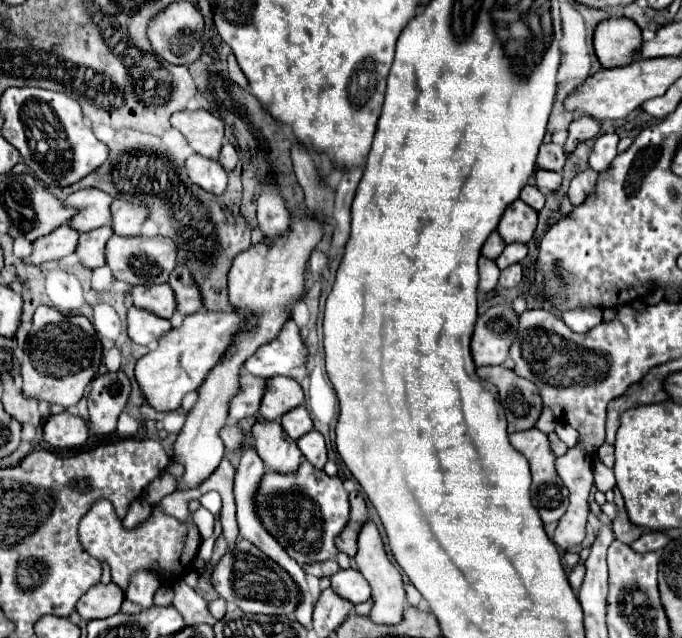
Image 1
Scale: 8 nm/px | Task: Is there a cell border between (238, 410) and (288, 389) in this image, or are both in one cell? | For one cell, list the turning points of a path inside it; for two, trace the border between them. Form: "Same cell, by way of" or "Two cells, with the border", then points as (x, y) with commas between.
Two cells, with the border (259, 418), (261, 399), (263, 399), (264, 397), (265, 387), (268, 380)

